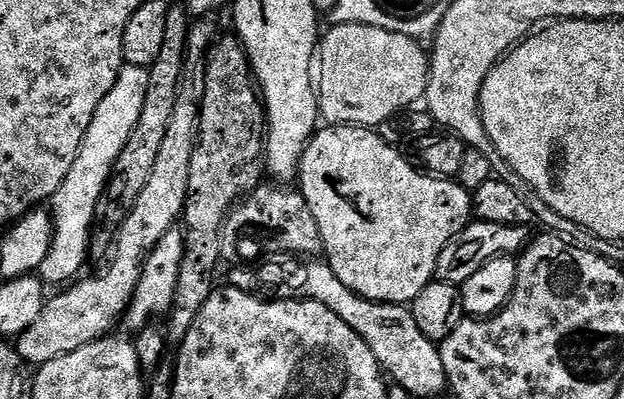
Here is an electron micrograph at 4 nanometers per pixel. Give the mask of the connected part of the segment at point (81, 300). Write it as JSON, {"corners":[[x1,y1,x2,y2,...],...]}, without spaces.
{"corners":[[197,21,189,28,189,52,185,54,185,72,179,85,179,99,175,101,175,114,171,117,171,125,167,125,167,137,163,137,163,146,159,149,159,157,155,157,155,169,151,169,147,185,143,185,135,205,116,228,109,264,94,279,82,278,65,289,70,291,54,299,53,296,46,298,38,319,16,337,19,357,34,368,42,367,47,361,55,361,55,357,67,357,67,353,75,353,75,349,83,349,83,345,106,338,116,323,118,326,139,285,146,259,167,232,174,230,176,223,173,222,184,216,187,181,191,177,191,157,197,144,197,122,201,116,201,98,205,88,205,65,209,49,219,35,216,25,209,22,213,21]]}

